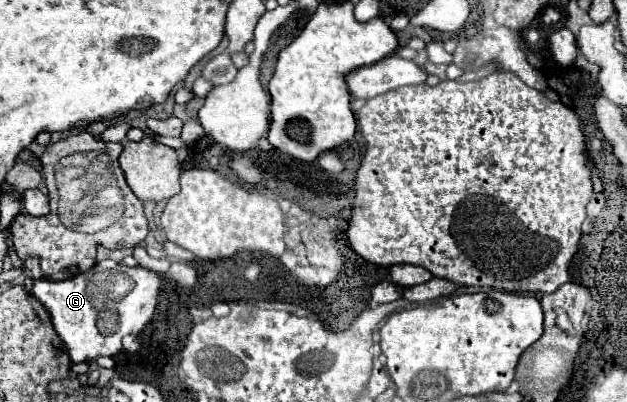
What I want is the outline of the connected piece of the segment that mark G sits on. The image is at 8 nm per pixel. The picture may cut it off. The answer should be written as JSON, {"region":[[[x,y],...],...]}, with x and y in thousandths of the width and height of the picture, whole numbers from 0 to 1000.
{"region":[[[161,649],[139,679],[107,699],[62,694],[49,734],[69,754],[85,799],[85,818],[107,863],[116,903],[180,888],[193,873],[193,843],[206,828],[225,828],[247,779],[247,754],[260,694],[228,664],[196,664],[193,654]]]}

